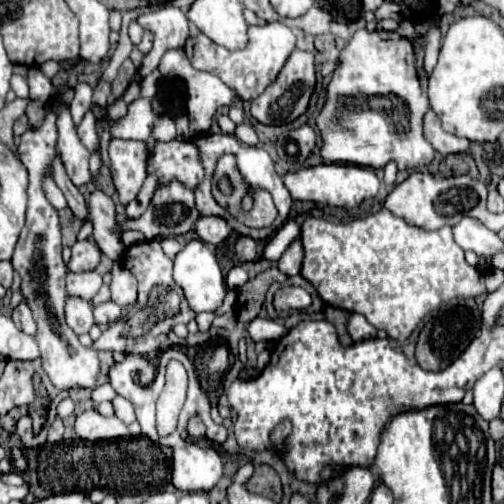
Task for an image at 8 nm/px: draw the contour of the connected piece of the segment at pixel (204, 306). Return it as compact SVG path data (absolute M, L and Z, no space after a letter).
M192 240L186 244L186 248L174 258L174 282L184 290L184 296L190 304L190 308L198 312L216 312L226 296L226 284L222 270L218 266L218 260L208 244L202 240Z

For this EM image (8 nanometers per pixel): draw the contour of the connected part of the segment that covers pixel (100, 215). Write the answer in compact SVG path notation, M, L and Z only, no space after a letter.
M94 190L90 194L88 200L88 210L90 210L90 218L94 224L94 240L98 244L98 248L112 260L120 260L124 256L124 244L120 240L120 234L114 232L116 228L116 210L114 210L114 202L108 194L104 194L102 190Z

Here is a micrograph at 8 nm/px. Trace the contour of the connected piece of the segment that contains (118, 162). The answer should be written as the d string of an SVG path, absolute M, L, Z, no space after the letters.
M112 138L108 144L108 156L114 186L118 190L122 206L126 206L130 200L134 200L134 196L138 196L146 180L148 150L144 142L126 142Z

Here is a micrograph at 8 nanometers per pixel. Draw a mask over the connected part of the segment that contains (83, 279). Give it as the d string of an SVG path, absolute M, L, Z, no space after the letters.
M94 270L90 272L70 272L66 276L66 286L68 286L68 296L76 296L82 300L92 300L92 296L100 290L102 286L102 276Z

